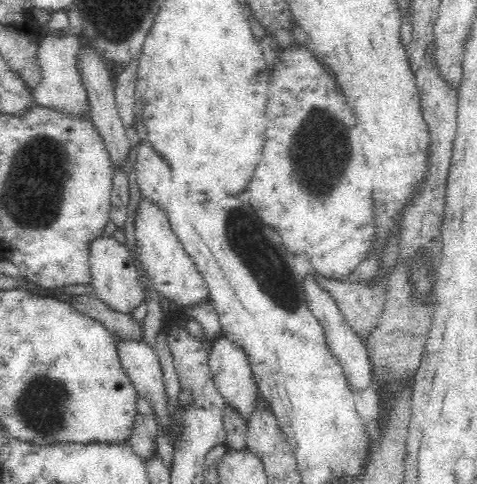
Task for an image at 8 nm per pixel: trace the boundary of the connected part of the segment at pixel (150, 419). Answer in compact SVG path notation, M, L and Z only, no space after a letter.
M138 413L128 443L144 464L157 454L156 434L158 434L158 427L154 415Z

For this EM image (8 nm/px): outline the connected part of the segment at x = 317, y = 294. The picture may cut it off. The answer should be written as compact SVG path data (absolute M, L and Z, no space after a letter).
M305 275L303 283L308 308L319 320L319 323L324 329L325 339L330 348L330 353L332 353L342 365L349 384L354 386L356 390L366 390L366 388L372 384L374 378L372 378L372 364L370 364L370 358L368 358L368 350L366 350L365 341L357 334L357 332L352 330L348 321L339 311L334 298L314 281L312 275Z

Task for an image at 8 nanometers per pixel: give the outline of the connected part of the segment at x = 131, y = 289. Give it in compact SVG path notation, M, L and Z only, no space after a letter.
M100 235L90 243L91 286L96 296L110 309L130 314L145 299L144 287L139 281L137 267L126 244L120 243L114 236Z

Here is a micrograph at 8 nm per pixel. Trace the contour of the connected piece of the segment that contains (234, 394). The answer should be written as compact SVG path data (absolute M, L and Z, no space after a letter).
M224 336L218 337L214 342L211 342L210 350L209 367L218 392L225 398L228 405L240 413L244 422L247 422L253 415L254 410L257 409L257 400L260 394L246 354L237 344L229 341Z

